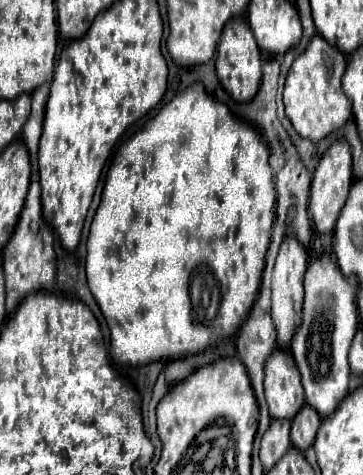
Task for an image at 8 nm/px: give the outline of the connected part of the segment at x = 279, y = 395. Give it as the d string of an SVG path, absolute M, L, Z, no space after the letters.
M276 350L274 356L268 358L264 390L272 420L292 420L296 412L304 406L300 372L288 352Z

